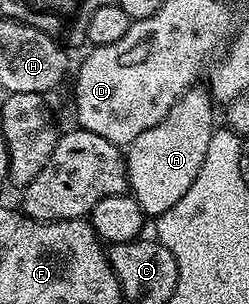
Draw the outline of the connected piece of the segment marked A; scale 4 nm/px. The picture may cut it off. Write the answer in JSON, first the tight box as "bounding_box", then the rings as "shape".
{"bounding_box":[125,84,215,216],"shape":[[[194,84],[173,105],[171,112],[155,124],[155,128],[147,128],[143,136],[135,136],[135,140],[129,143],[125,154],[128,193],[133,195],[146,216],[167,212],[167,208],[172,208],[179,201],[179,196],[184,196],[187,188],[191,188],[195,176],[199,176],[203,156],[207,156],[207,143],[215,129],[213,109],[215,103],[208,89]]]}

